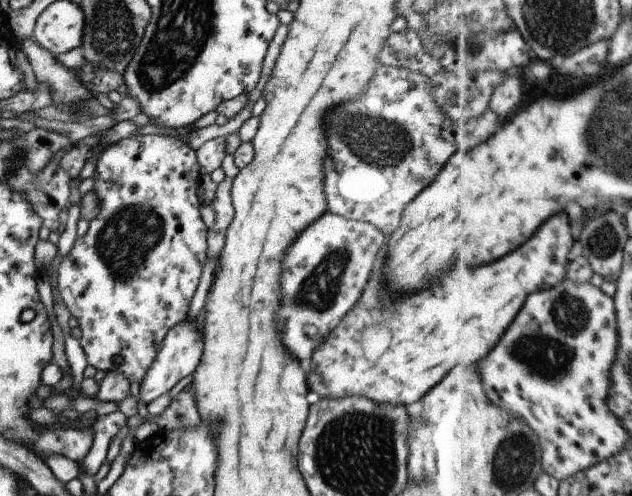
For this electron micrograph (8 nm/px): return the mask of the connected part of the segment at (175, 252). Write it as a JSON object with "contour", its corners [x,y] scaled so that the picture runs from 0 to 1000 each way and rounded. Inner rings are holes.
{"contour":[[[256,270],[236,272],[210,272],[193,280],[185,288],[177,288],[171,296],[165,296],[152,321],[149,321],[149,347],[146,351],[146,381],[152,389],[153,405],[158,413],[155,433],[146,446],[139,448],[139,462],[130,478],[123,478],[111,506],[101,518],[90,524],[89,579],[92,595],[101,619],[108,623],[108,631],[122,647],[123,663],[127,663],[128,679],[123,688],[139,740],[149,740],[152,748],[158,746],[165,752],[184,748],[193,752],[199,760],[203,772],[217,772],[220,776],[231,752],[231,744],[237,740],[237,732],[244,728],[247,712],[253,708],[253,698],[266,663],[294,643],[294,627],[301,615],[301,603],[310,587],[310,575],[316,567],[316,550],[320,550],[320,534],[324,526],[324,506],[328,500],[326,478],[328,458],[323,456],[316,433],[313,431],[313,413],[316,401],[310,393],[313,369],[316,369],[316,353],[313,349],[313,329],[307,313],[307,302],[282,276],[261,274]]]}

